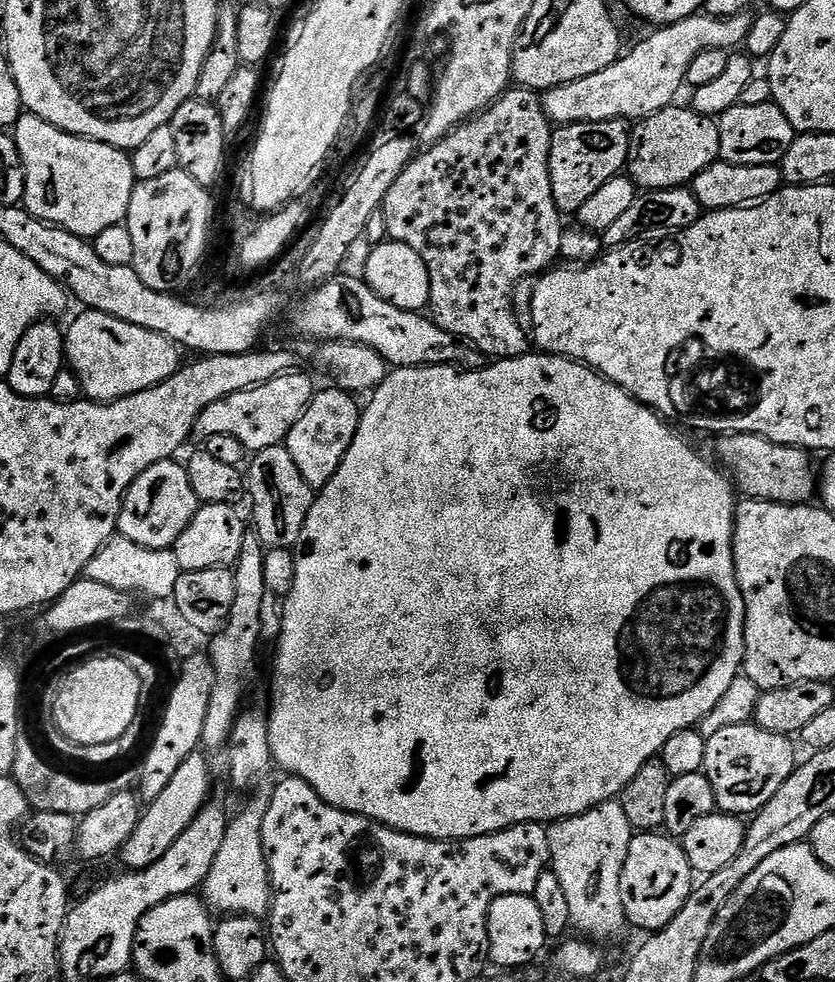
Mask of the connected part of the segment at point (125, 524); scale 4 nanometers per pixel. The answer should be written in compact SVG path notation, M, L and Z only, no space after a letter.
M175 459L163 460L134 478L120 507L119 535L138 546L157 550L168 550L175 545L201 505L194 494L194 486L190 486L187 467L183 463L176 463Z

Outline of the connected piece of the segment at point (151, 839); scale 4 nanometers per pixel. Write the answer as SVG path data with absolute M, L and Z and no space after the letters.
M200 754L188 756L186 762L182 762L182 766L178 766L178 774L174 774L174 778L170 778L170 786L166 786L166 790L162 790L162 794L158 794L158 798L154 798L147 805L134 834L124 843L123 867L135 870L149 868L154 862L158 862L158 858L162 858L162 854L166 854L166 850L170 850L170 846L174 846L178 834L182 834L182 830L186 830L186 826L190 826L190 822L194 822L194 818L200 813L202 806L208 803L210 799L208 787L211 784L207 762L200 757Z

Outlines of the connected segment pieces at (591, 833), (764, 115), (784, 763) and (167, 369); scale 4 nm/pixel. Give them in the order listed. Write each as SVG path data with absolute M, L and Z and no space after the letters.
M618 802L599 804L588 812L549 823L547 830L550 868L558 874L558 882L562 882L570 905L572 928L596 942L627 929L629 922L622 910L620 879L634 829L622 806Z
M766 103L762 106L735 104L718 117L720 125L720 160L725 164L738 166L779 165L786 150L796 141L797 131L786 118L777 104Z
M754 722L725 726L718 734L707 737L703 774L714 786L717 809L730 816L748 818L766 806L798 767L796 748L790 741L788 736L770 734Z
M84 310L81 313L81 316L72 325L67 325L64 351L67 363L82 382L82 390L87 399L93 402L111 402L121 400L124 396L133 396L142 390L153 388L155 384L160 384L163 380L169 380L181 367L181 349L162 334L142 330L142 326L122 322L110 314L102 314L91 310Z

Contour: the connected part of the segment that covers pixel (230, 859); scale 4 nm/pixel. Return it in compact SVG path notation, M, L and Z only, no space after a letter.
M267 795L256 796L237 816L235 813L231 817L226 830L226 842L222 842L222 850L218 850L218 858L214 858L214 866L202 889L207 903L215 911L217 908L220 914L243 914L260 918L269 911L274 889L262 842L262 822L268 801Z

